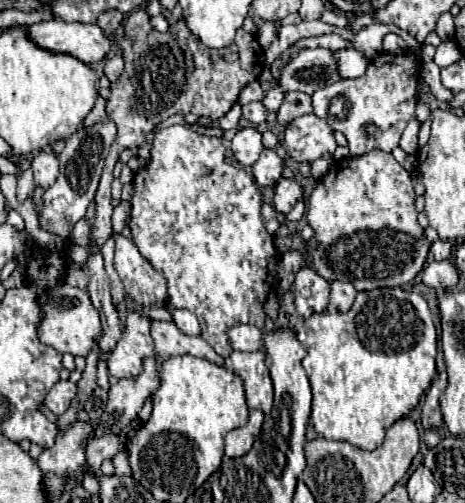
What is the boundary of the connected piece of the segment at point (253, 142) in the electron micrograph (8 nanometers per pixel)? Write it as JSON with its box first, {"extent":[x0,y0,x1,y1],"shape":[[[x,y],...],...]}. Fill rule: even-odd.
{"extent":[231,126,263,166],"shape":[[[243,126],[231,140],[233,156],[241,166],[253,166],[257,162],[263,144],[261,144],[261,132],[255,126]]]}

